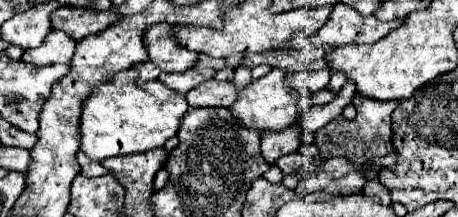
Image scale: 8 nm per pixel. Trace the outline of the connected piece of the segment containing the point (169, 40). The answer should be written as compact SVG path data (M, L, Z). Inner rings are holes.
M153 25L145 33L145 47L149 53L149 61L145 65L135 65L139 71L139 81L147 83L159 77L159 73L183 73L187 69L193 69L197 63L195 51L187 51L179 45L175 39L175 27L173 25Z

